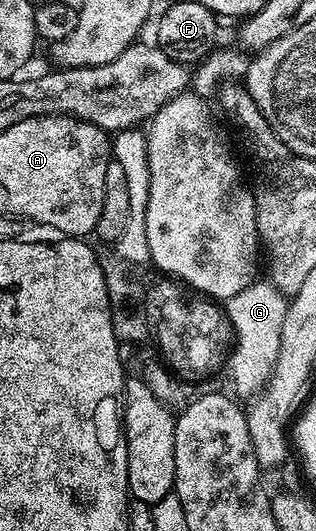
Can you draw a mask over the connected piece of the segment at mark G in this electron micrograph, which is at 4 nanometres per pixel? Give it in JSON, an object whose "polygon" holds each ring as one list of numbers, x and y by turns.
{"polygon":[[269,281,250,283,243,291,225,300,224,310,230,319,234,338,228,355,228,372,235,389,245,397,257,396,270,379,280,353,287,306,287,296]]}

